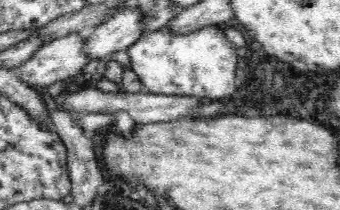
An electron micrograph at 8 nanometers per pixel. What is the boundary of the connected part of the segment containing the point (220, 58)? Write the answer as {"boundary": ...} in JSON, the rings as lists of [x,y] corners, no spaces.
{"boundary":[[[206,25],[188,32],[173,31],[169,26],[144,31],[127,51],[130,70],[138,76],[145,94],[226,101],[237,93],[234,80],[239,56],[224,33],[224,26]]]}

